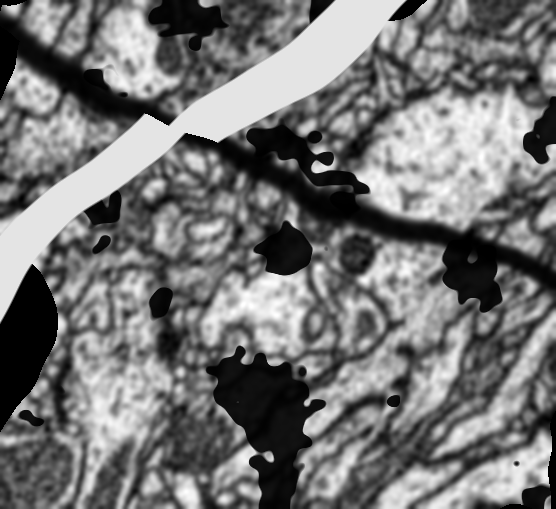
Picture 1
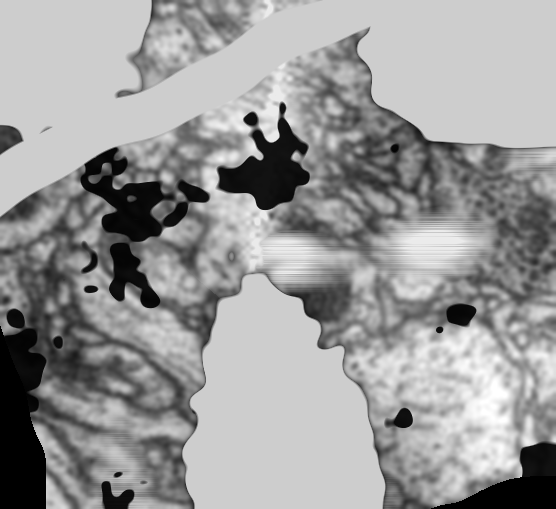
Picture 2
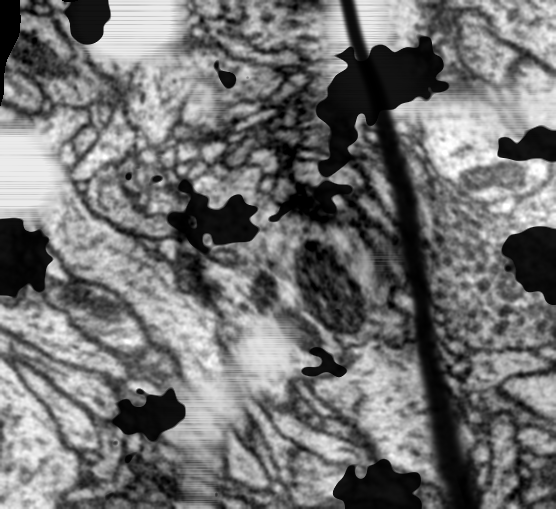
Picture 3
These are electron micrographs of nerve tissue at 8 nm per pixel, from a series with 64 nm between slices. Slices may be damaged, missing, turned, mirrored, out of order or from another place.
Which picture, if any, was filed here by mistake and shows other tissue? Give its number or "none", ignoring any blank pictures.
none

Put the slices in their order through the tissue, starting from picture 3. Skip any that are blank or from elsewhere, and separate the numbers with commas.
3, 2, 1

